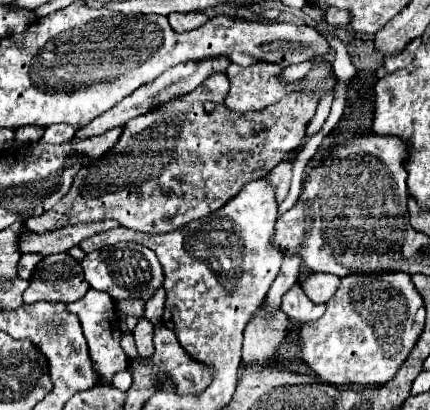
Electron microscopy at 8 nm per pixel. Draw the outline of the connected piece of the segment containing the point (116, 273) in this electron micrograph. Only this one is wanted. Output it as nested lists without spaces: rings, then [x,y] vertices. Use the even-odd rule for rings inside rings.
[[[118,242],[114,246],[104,246],[102,250],[94,250],[86,254],[82,260],[86,282],[100,292],[110,294],[114,300],[128,300],[128,298],[140,298],[150,300],[158,288],[164,284],[164,272],[156,258],[156,254],[136,242]]]

